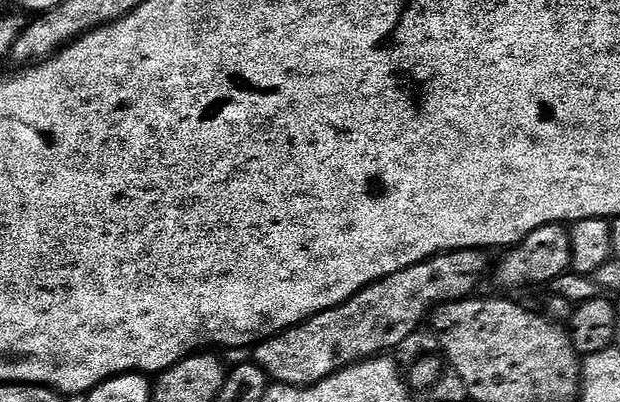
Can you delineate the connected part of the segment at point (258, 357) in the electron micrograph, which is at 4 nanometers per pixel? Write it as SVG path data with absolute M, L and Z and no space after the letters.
M486 249L481 250L447 250L443 254L435 254L433 257L427 259L426 262L418 262L404 270L398 270L395 274L385 276L381 280L377 280L373 284L369 284L365 289L359 290L349 300L345 300L339 306L334 306L328 310L323 310L320 314L313 315L312 318L306 318L299 326L290 326L289 329L283 330L280 334L275 334L271 338L264 338L262 342L258 343L253 350L253 361L260 366L267 374L268 379L272 383L281 386L312 386L321 380L325 380L330 374L337 373L338 370L344 370L347 366L352 366L354 362L361 362L365 358L373 358L382 355L384 352L391 352L394 346L399 346L419 325L424 325L425 319L430 315L432 309L445 302L458 302L460 298L470 298L476 293L475 290L479 286L479 281L483 277L488 277L489 266L487 270L487 254Z

